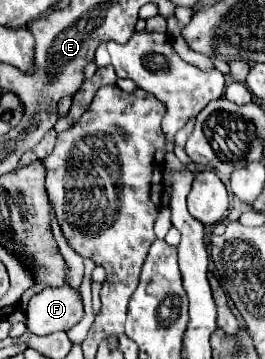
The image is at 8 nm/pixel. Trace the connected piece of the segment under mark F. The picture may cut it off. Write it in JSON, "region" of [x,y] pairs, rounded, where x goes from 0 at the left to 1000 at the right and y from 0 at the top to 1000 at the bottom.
{"region":[[[242,788],[242,799],[166,799],[113,833],[98,883],[98,911],[136,933],[257,922],[317,883],[309,827],[264,788]]]}

